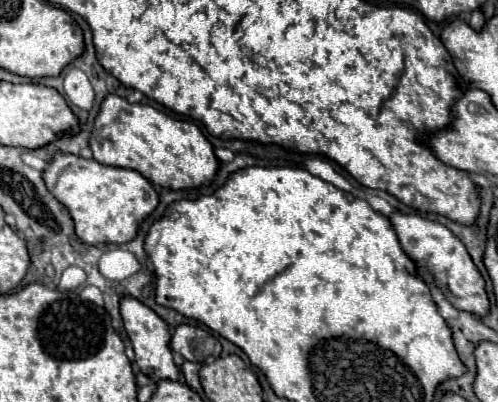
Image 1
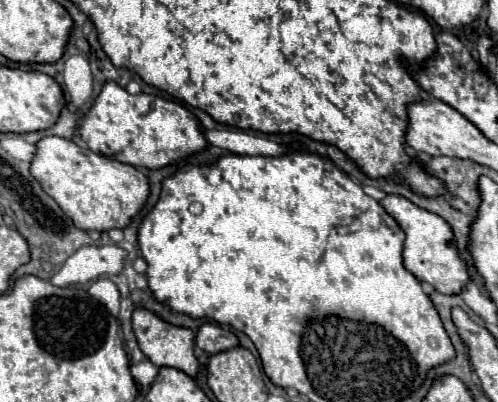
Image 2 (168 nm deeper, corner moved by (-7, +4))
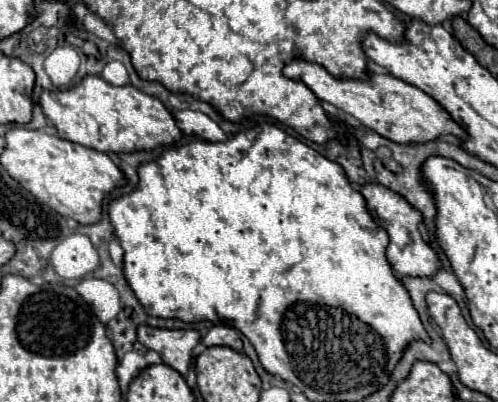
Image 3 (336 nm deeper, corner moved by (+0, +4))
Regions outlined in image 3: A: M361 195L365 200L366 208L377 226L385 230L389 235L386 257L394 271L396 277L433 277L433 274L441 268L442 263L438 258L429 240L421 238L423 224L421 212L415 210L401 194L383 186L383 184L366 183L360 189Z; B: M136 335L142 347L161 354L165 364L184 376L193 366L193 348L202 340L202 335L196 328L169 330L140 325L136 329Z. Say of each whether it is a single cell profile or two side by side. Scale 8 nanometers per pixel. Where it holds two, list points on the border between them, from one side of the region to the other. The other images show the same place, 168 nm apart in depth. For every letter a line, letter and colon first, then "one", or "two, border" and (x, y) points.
A: one
B: one

